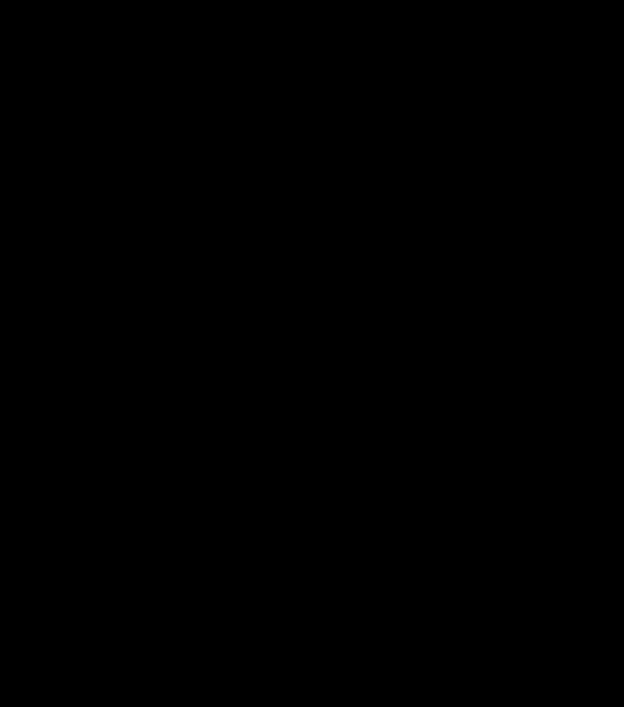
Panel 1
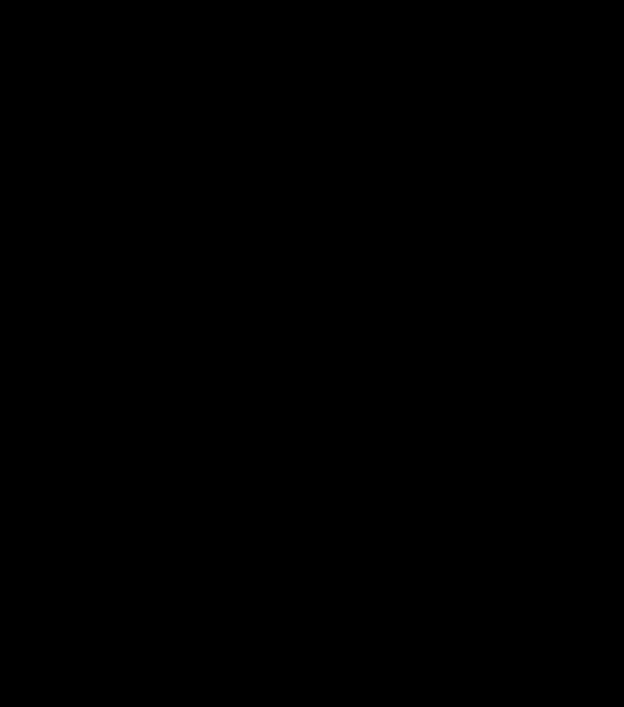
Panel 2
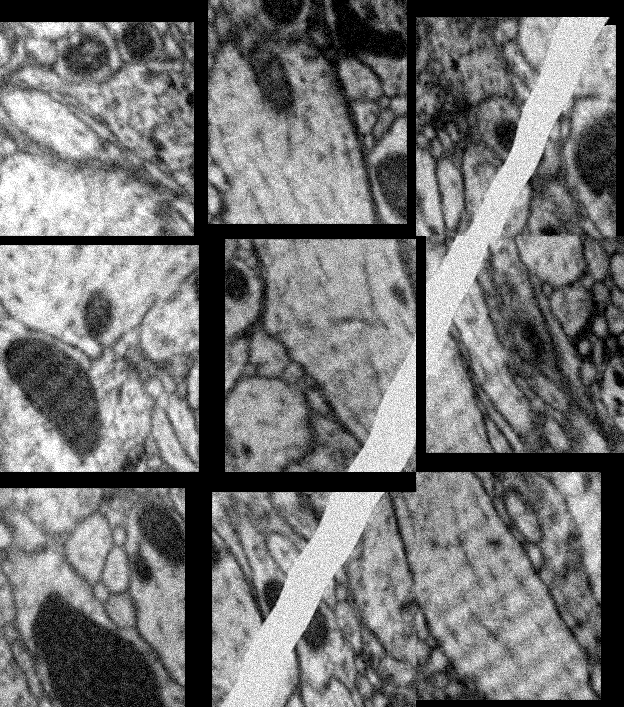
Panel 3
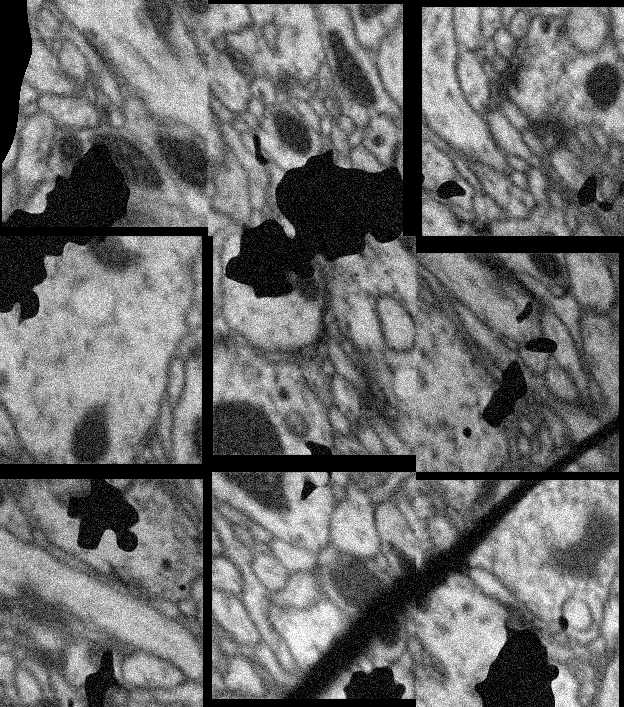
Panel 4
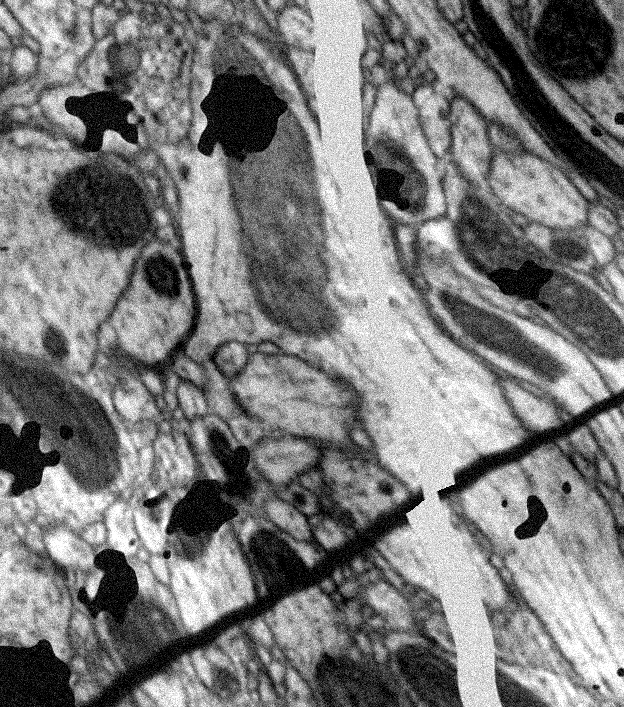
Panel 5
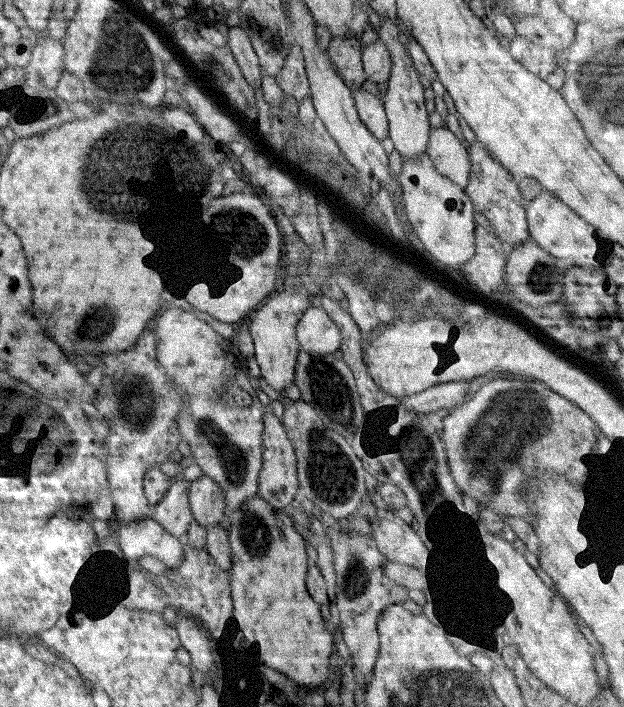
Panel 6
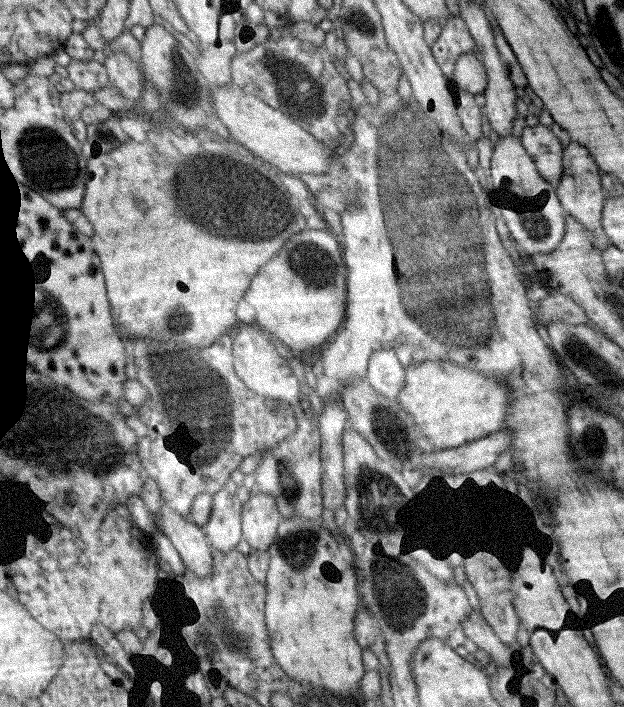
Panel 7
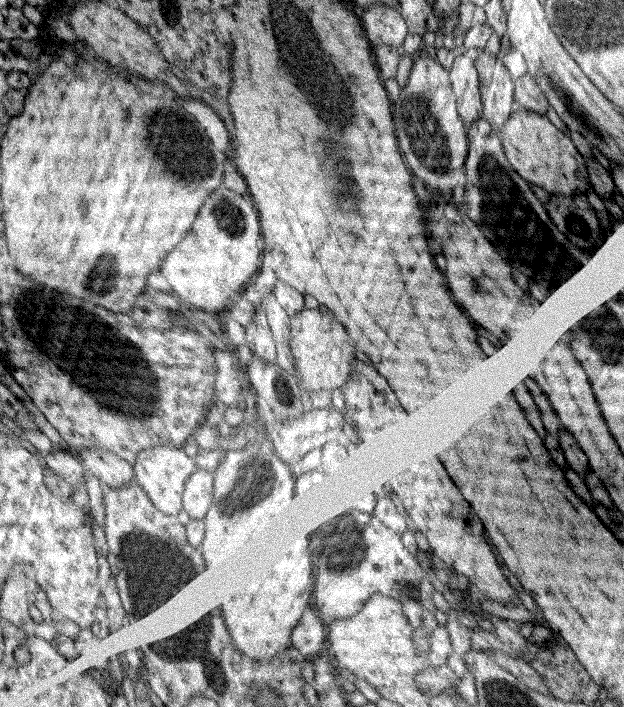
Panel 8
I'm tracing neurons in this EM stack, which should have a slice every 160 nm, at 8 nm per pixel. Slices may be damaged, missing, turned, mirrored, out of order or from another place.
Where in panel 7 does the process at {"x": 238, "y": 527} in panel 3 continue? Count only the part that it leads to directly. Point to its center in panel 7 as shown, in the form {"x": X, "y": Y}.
{"x": 413, "y": 606}

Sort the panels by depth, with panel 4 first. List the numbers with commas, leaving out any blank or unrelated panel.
4, 6, 7, 5, 8, 3

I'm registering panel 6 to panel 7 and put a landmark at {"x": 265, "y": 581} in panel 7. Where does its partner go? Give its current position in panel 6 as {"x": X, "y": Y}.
{"x": 223, "y": 548}

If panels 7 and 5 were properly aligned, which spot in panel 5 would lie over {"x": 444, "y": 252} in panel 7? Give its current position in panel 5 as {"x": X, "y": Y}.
{"x": 291, "y": 249}

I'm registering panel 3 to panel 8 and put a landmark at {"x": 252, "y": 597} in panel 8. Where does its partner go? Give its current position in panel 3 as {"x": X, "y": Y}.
{"x": 220, "y": 651}

